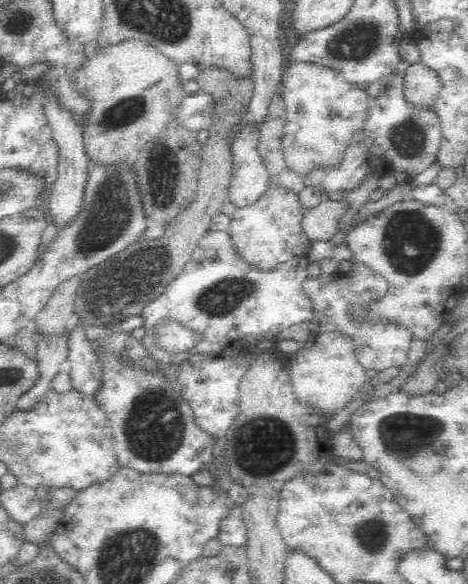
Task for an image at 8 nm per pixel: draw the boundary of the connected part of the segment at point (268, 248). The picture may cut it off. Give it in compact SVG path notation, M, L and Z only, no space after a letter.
M270 184L264 194L260 194L254 202L248 202L244 206L235 207L230 215L231 221L226 231L233 250L242 263L250 264L256 271L274 270L276 266L295 258L302 258L306 255L306 246L311 241L303 229L303 218L309 208L304 208L304 204L298 199L298 193L288 190L277 184Z

